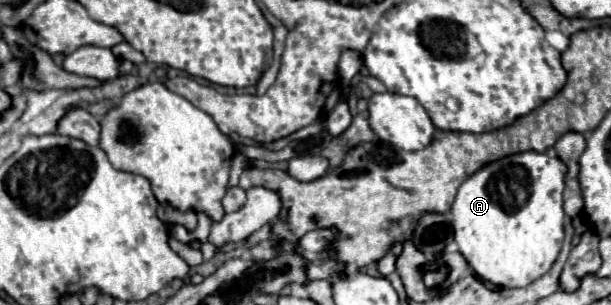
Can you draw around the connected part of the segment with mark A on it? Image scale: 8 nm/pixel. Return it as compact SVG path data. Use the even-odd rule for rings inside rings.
M522 151L484 165L460 185L452 205L454 241L480 279L514 289L530 285L552 269L564 239L564 177L566 165L554 153Z

